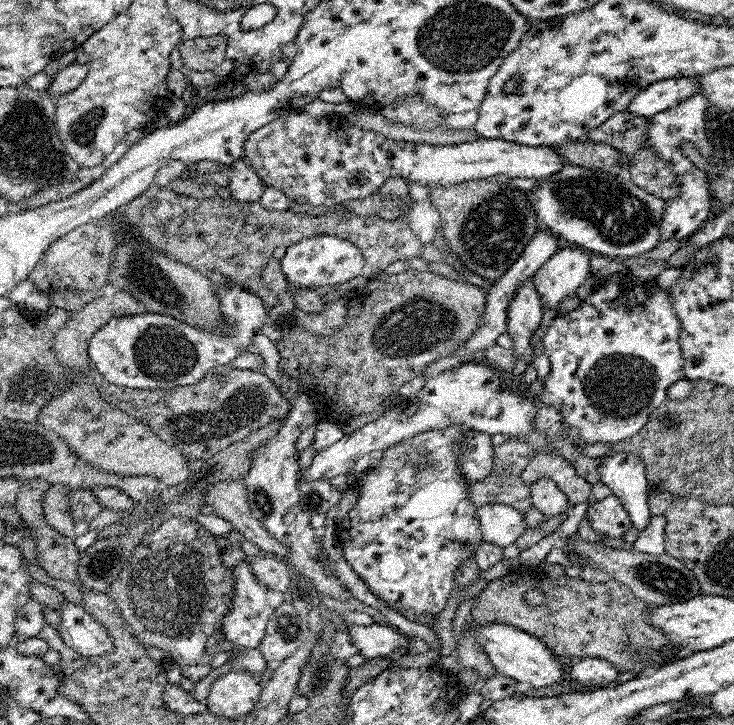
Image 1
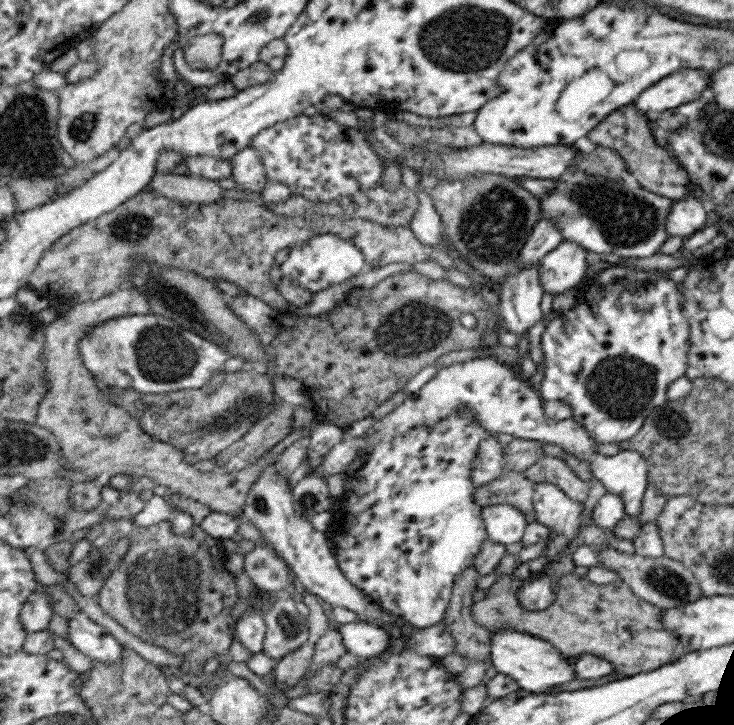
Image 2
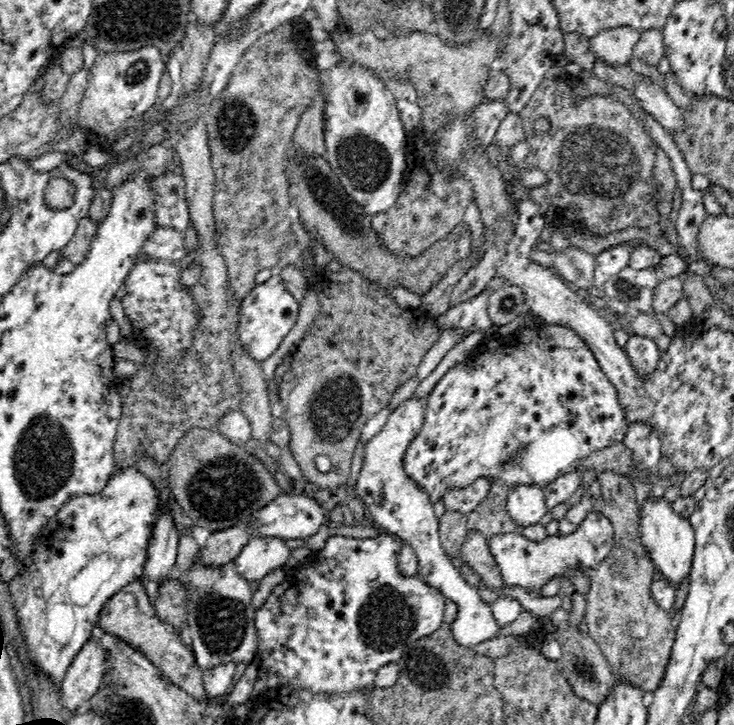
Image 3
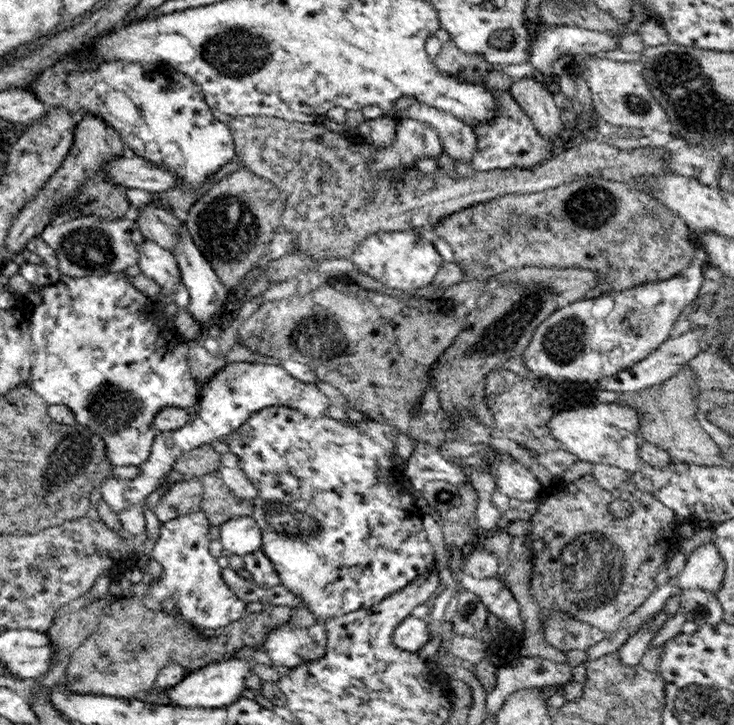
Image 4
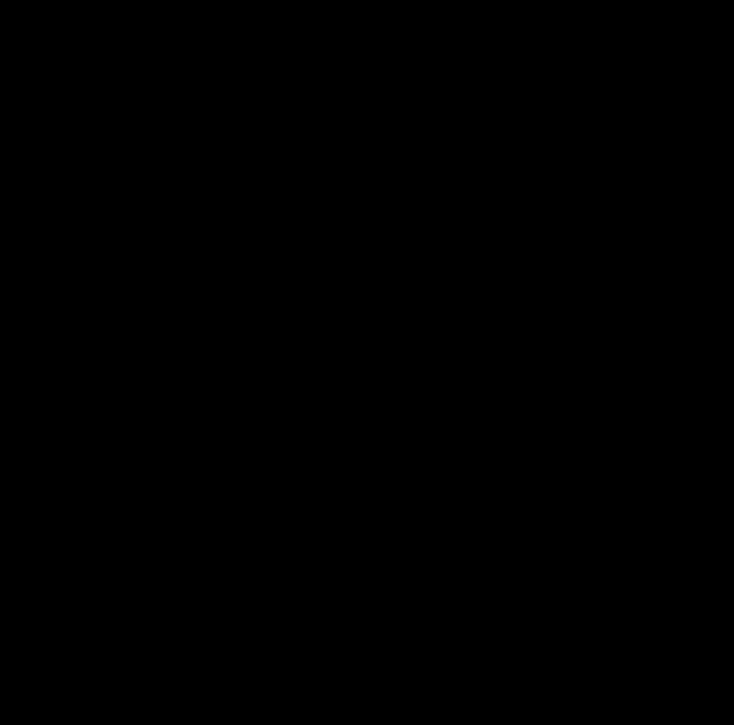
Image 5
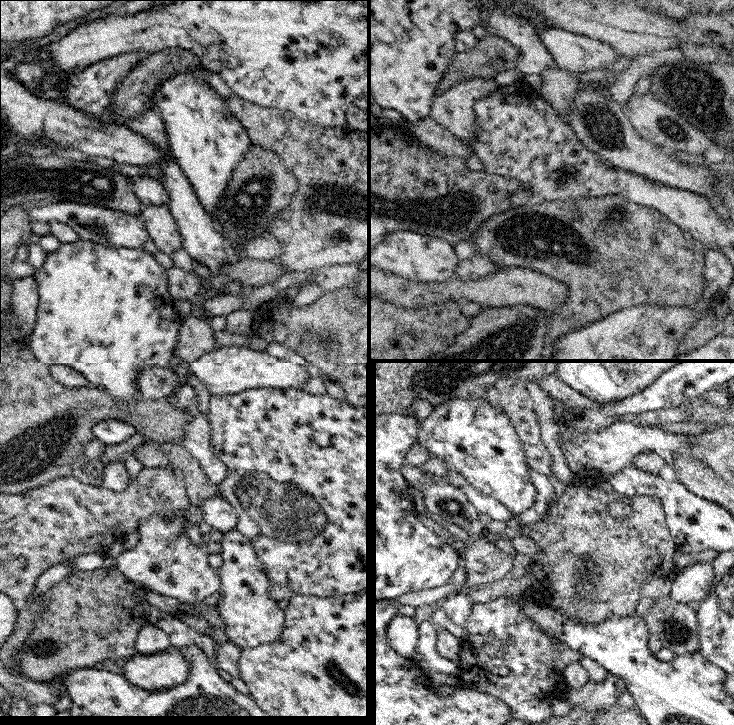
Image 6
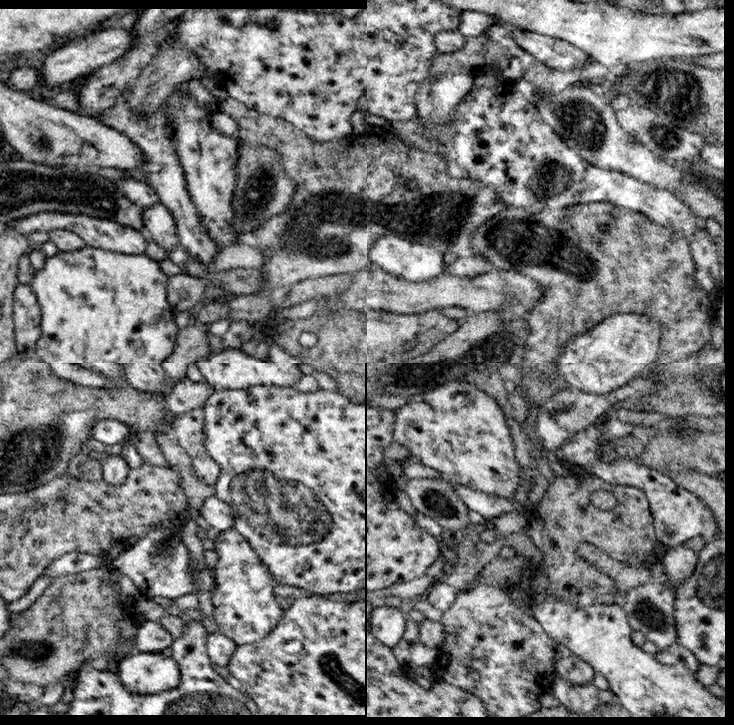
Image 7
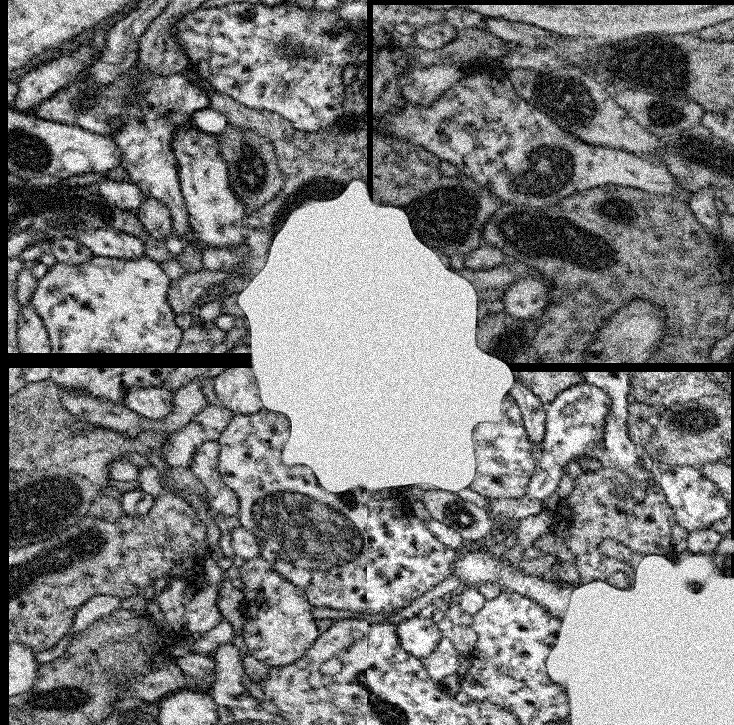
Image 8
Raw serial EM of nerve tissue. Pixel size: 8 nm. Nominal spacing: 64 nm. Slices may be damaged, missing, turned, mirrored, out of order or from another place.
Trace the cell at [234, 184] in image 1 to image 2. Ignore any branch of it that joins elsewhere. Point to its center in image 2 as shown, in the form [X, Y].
[248, 168]

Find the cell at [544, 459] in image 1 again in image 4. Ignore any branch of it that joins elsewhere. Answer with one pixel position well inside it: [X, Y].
[182, 500]

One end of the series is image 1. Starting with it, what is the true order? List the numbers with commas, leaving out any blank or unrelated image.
1, 2, 3, 4, 6, 7, 8

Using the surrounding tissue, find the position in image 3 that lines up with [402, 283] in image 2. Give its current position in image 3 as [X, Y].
[287, 397]

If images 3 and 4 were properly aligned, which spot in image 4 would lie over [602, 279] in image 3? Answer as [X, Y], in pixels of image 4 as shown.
[474, 588]

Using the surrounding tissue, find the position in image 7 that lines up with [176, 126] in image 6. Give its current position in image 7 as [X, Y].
[175, 134]

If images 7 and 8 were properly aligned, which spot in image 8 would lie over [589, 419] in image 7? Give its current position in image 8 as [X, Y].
[599, 415]

